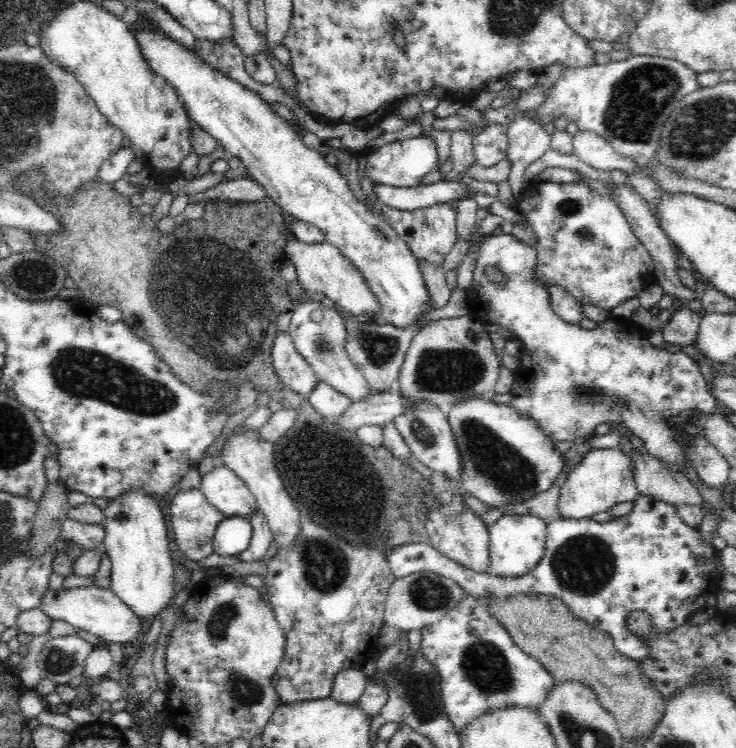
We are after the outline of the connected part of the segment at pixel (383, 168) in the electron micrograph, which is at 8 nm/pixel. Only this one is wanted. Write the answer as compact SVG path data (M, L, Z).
M406 138L400 142L390 142L380 150L368 154L365 172L369 180L376 184L387 184L396 187L415 187L422 183L422 179L432 168L437 168L436 146L430 138Z

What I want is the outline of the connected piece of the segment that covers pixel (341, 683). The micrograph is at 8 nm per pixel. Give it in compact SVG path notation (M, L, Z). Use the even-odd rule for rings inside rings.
M358 669L341 670L335 676L332 699L339 704L358 705L367 685L367 678L368 676Z

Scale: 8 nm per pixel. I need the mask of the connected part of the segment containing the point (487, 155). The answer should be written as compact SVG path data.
M489 122L474 137L476 162L488 168L506 158L508 149L507 127Z

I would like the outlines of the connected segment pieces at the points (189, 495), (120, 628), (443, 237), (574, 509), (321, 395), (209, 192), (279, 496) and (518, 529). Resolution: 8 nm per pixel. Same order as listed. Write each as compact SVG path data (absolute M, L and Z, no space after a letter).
M200 489L188 490L188 492L174 491L167 498L170 504L168 513L168 525L171 536L178 543L179 549L186 554L191 561L200 561L212 554L212 540L218 524L224 520L224 515L214 509Z
M77 586L53 590L49 587L44 590L38 609L52 621L68 622L74 628L85 630L106 642L114 642L121 646L124 642L142 634L142 621L136 615L132 615L130 608L108 588Z
M438 203L411 211L396 211L394 207L381 205L383 212L381 218L390 225L398 237L402 237L402 240L406 241L418 264L442 267L444 259L455 245L454 241L458 235L453 204Z
M620 447L592 449L582 453L580 460L572 464L572 470L562 481L560 498L558 498L559 516L566 519L590 519L592 514L607 512L613 506L619 503L632 503L638 496L638 488L634 479L634 463Z
M320 380L306 399L308 404L312 405L315 411L325 419L337 420L351 405L348 397L337 393L331 386Z
M239 178L236 180L224 181L214 185L211 188L203 190L200 194L196 193L194 198L190 198L192 204L206 200L206 198L214 198L220 201L238 201L238 202L258 202L266 197L264 187L261 187L252 178Z
M250 430L242 436L230 436L224 450L222 450L221 457L224 465L230 468L236 477L243 480L246 487L252 492L259 511L266 517L272 540L276 542L277 548L292 548L301 529L300 513L289 498L289 494L283 487L281 477L278 475L273 444L258 440L258 431Z
M532 514L502 515L489 528L490 575L520 578L534 570L545 553L547 522Z

